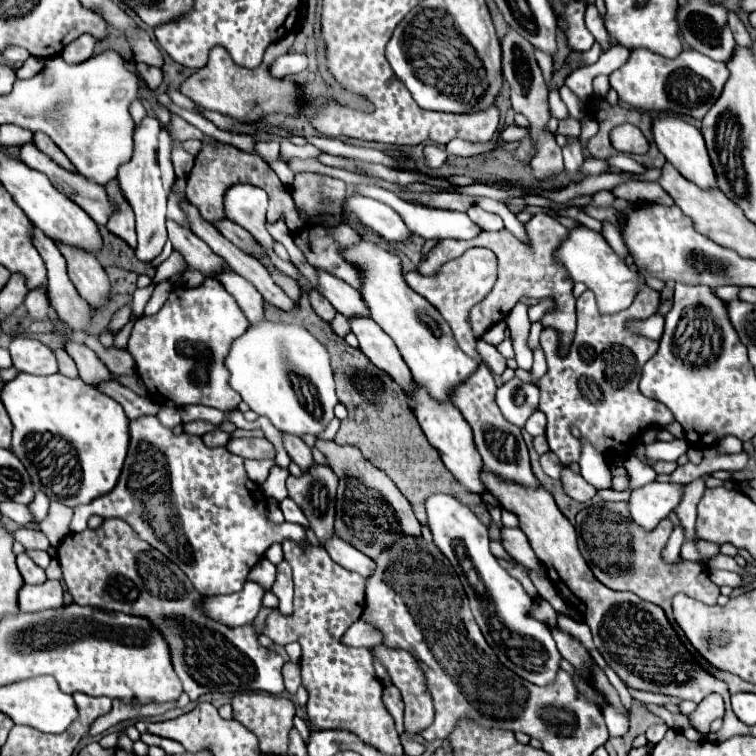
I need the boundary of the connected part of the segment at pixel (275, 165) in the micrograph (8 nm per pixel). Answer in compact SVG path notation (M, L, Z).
M265 158L263 160L274 170L284 185L288 185L288 187L292 185L294 174L283 161L273 161Z

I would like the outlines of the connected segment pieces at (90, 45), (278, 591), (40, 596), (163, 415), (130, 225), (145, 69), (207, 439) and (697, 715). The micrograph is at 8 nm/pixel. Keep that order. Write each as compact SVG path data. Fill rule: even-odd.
M84 35L76 41L72 41L66 51L62 51L62 59L68 65L76 65L76 63L84 63L86 59L90 59L94 53L94 39L90 35Z
M286 561L278 565L278 575L272 585L272 593L280 599L280 611L282 615L290 615L292 611L292 597L294 597L294 585L292 585L292 571Z
M46 581L42 585L24 585L18 591L18 607L20 611L28 611L28 613L56 609L64 605L62 595L64 589L60 581Z
M162 405L156 417L158 417L158 419L160 419L160 423L162 423L162 425L166 425L166 427L176 427L176 425L180 425L180 423L182 423L178 409L176 409L176 407L168 407L168 405Z
M114 181L114 183L110 183L110 185L106 185L106 189L108 189L108 195L110 195L110 199L118 205L118 211L110 217L110 221L108 221L108 231L110 233L114 233L116 237L120 237L122 241L126 241L132 249L136 247L136 231L134 231L134 213L132 213L132 209L130 209L130 205L126 203L126 199L122 197L122 193L120 193L120 189L118 189L118 183Z
M136 63L136 69L152 91L156 91L162 85L162 69L156 69L156 67L150 67L144 63Z
M218 427L216 431L212 431L212 433L202 435L202 441L204 441L208 447L224 447L224 445L228 443L228 439L230 439L230 435L224 433L220 427Z
M708 695L694 713L688 715L690 725L706 739L706 731L710 729L710 723L714 719L720 719L724 715L724 701L720 695Z

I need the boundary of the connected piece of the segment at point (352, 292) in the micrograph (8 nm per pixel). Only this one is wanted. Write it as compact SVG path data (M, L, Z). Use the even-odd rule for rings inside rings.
M318 271L318 287L316 289L346 319L350 319L352 315L368 315L368 307L362 301L358 289L350 287L342 279L338 279L338 277L334 277L334 275L326 273L326 271Z

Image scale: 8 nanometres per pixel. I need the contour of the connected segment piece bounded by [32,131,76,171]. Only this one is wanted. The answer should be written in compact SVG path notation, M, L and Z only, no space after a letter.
M36 131L32 141L34 141L34 145L36 145L40 151L44 151L50 159L54 159L60 167L64 167L64 169L68 169L68 171L76 171L74 165L72 165L72 163L66 159L66 155L64 155L64 153L50 141L48 135L42 135L42 131Z

